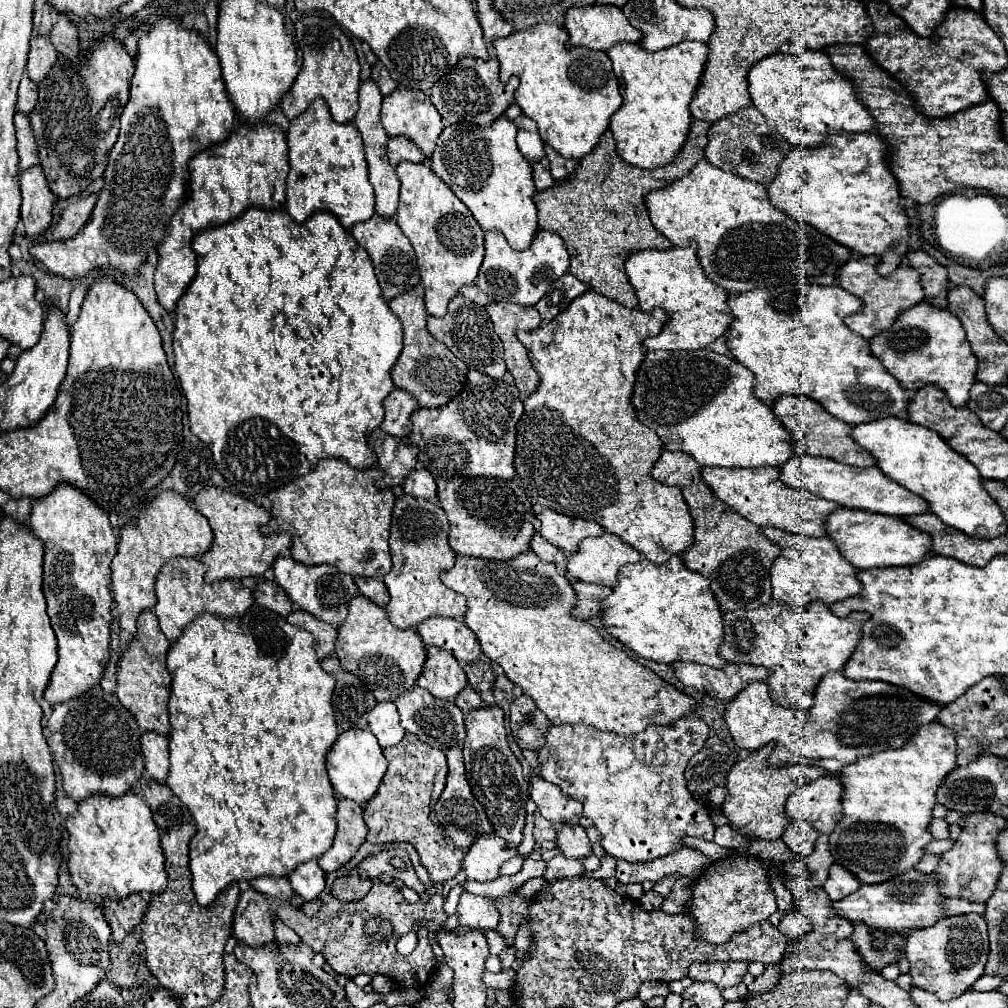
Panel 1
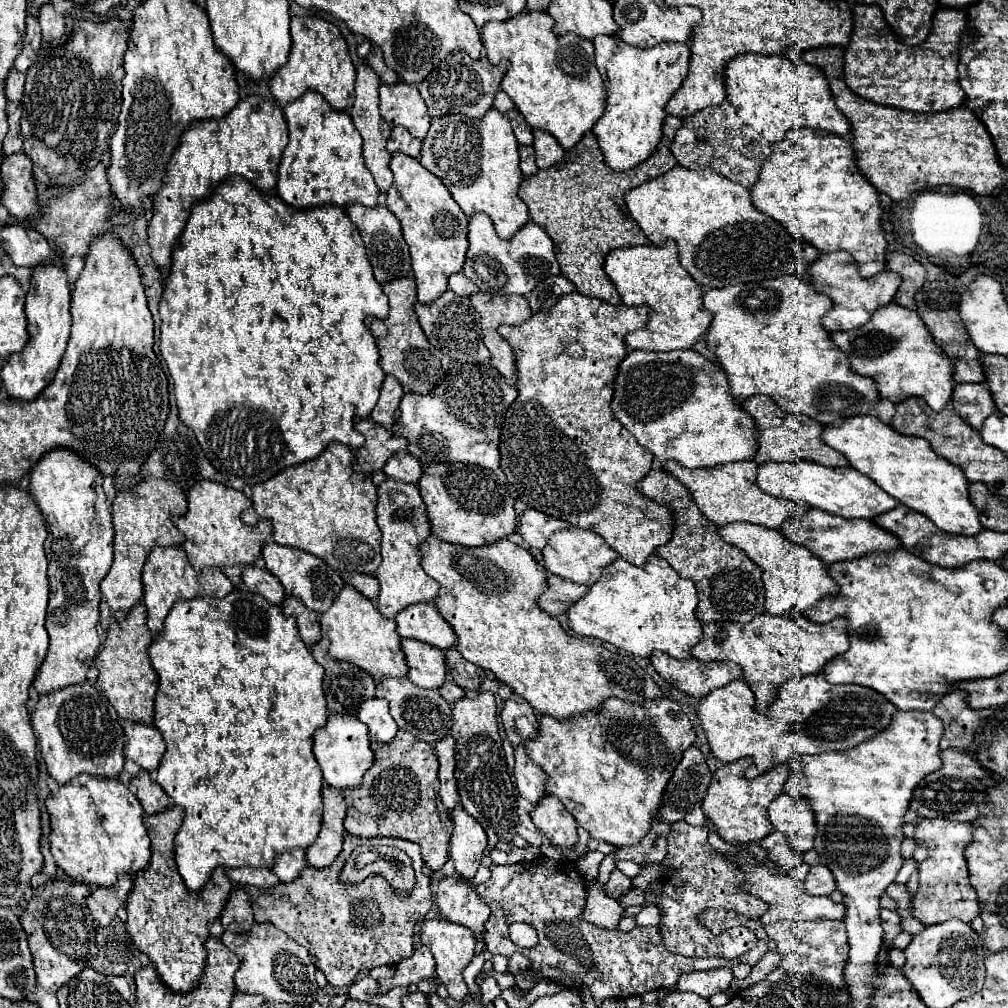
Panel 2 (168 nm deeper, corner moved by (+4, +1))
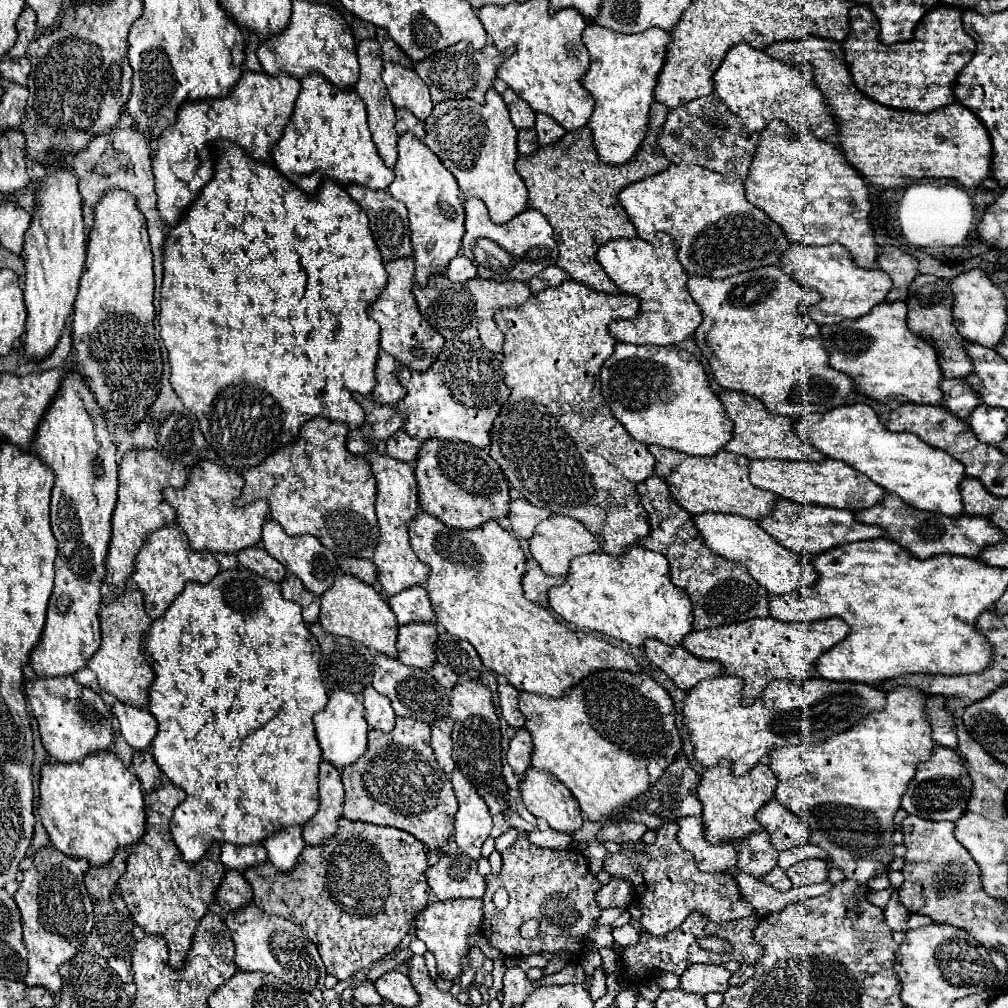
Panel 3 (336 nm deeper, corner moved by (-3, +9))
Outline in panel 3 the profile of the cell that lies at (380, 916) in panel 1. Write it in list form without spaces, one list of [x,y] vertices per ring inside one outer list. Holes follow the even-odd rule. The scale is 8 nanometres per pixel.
[[[342,818],[338,830],[328,842],[320,846],[306,846],[296,862],[294,870],[274,870],[272,862],[244,870],[246,882],[252,886],[254,904],[270,914],[288,918],[302,926],[304,934],[318,946],[322,962],[328,974],[338,980],[348,980],[362,968],[370,968],[374,962],[390,954],[400,940],[408,934],[416,914],[428,904],[428,884],[424,872],[428,858],[424,844],[398,828],[382,828],[366,822],[352,822]]]

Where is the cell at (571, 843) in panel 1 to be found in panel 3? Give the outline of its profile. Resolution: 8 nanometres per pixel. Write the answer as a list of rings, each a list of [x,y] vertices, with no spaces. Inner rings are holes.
[[[528,768],[520,792],[526,810],[536,818],[544,818],[552,830],[566,834],[580,830],[582,816],[578,802],[554,774]]]

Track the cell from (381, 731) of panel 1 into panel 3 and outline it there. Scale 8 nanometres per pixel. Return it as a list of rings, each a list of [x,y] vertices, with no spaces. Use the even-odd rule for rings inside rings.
[[[366,686],[362,696],[364,696],[364,718],[366,718],[368,726],[382,730],[382,732],[390,732],[394,728],[396,714],[394,714],[388,698],[378,694],[372,686]]]

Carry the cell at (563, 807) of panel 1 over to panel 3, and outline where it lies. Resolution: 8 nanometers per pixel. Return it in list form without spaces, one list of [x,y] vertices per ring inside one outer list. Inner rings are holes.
[[[520,728],[510,738],[510,752],[506,756],[508,764],[512,766],[518,778],[524,778],[524,770],[530,766],[530,754],[532,754],[532,738],[528,736],[528,730]]]

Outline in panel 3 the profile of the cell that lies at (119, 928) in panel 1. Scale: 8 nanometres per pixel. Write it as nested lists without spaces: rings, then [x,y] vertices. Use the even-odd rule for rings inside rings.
[[[120,848],[120,850],[116,850],[112,862],[108,862],[104,866],[88,868],[88,874],[84,874],[84,884],[86,884],[88,894],[94,900],[104,900],[110,896],[110,892],[118,884],[118,878],[124,874],[126,856],[128,856],[126,848]]]

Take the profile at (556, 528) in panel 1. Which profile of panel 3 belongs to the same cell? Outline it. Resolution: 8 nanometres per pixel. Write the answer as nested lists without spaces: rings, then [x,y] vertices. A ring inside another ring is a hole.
[[[518,498],[518,500],[510,502],[510,510],[508,510],[506,516],[512,524],[514,536],[528,540],[528,538],[532,538],[536,524],[544,518],[550,518],[552,512],[548,512],[544,508],[536,508],[532,504],[528,504],[524,498]]]

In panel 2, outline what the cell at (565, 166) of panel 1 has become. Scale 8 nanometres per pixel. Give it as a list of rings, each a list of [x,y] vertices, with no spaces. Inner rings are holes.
[[[533,130],[533,136],[535,136],[533,148],[535,148],[539,168],[549,168],[563,158],[565,150],[559,146],[559,142],[551,134],[541,132],[541,130]]]

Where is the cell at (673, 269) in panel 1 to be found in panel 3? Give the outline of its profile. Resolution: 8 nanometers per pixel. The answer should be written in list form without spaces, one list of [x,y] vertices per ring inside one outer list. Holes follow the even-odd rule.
[[[656,232],[654,242],[640,238],[610,240],[596,252],[596,260],[622,292],[634,294],[640,300],[640,310],[634,320],[616,320],[608,326],[618,342],[672,346],[694,334],[696,326],[702,322],[702,312],[686,290],[688,276],[680,266],[676,246],[666,232]]]

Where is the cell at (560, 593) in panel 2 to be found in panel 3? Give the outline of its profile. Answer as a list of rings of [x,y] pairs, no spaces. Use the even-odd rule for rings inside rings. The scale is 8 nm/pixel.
[[[528,566],[522,578],[522,590],[524,596],[536,604],[546,604],[546,590],[550,586],[558,586],[562,578],[544,574],[538,566]]]

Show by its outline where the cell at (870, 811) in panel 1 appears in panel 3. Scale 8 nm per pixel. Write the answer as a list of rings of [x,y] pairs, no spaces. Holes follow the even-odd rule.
[[[894,686],[886,692],[884,710],[862,718],[852,730],[824,742],[800,742],[768,754],[768,766],[778,776],[776,802],[810,826],[808,844],[826,850],[846,878],[860,884],[862,894],[872,892],[866,882],[884,874],[886,864],[894,858],[892,818],[916,766],[926,762],[934,750],[932,730],[924,716],[926,700],[928,696],[918,688]]]

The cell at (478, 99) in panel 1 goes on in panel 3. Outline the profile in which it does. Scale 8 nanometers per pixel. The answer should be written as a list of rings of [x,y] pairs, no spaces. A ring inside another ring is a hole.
[[[458,42],[454,46],[448,46],[428,58],[424,58],[422,62],[418,62],[414,66],[414,70],[428,84],[434,104],[444,102],[448,98],[472,98],[482,104],[484,92],[488,88],[492,88],[492,80],[496,78],[496,68],[500,66],[502,60],[506,60],[512,54],[514,54],[514,48],[508,48],[502,52],[496,46],[486,44],[482,50],[474,50],[468,42]]]

